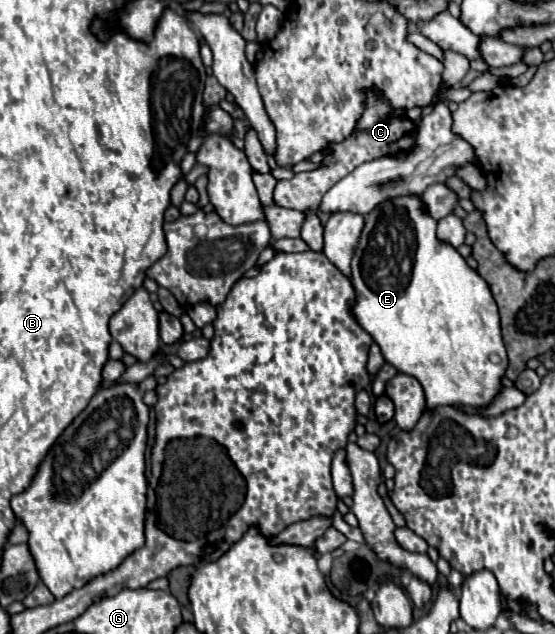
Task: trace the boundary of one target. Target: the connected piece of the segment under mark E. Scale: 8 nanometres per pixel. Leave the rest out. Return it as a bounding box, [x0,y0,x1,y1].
[352,195,508,409]

